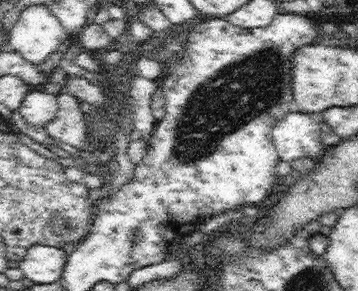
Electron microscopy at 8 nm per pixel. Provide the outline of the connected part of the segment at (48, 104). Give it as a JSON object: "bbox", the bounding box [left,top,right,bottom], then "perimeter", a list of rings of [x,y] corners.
{"bbox":[19,87,58,128],"perimeter":[[[35,87],[24,96],[19,111],[27,124],[44,128],[55,118],[58,108],[58,96]]]}

